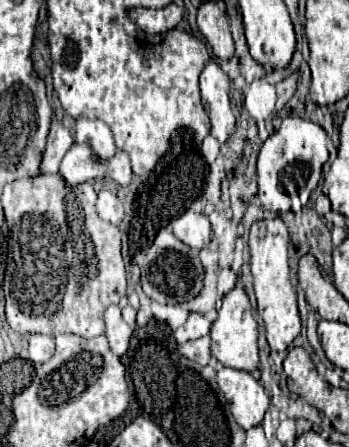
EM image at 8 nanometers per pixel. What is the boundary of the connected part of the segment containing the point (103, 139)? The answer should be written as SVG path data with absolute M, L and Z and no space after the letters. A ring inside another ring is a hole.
M86 117L76 119L74 137L76 143L88 143L100 159L108 159L112 157L112 153L116 153L112 131L108 129L108 125L104 125L104 121L86 119Z

